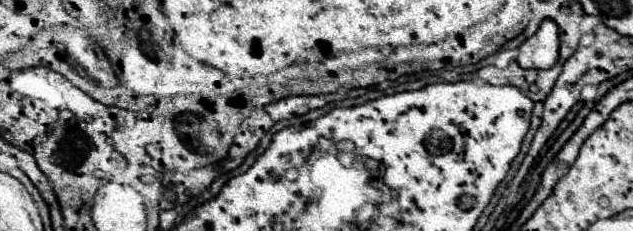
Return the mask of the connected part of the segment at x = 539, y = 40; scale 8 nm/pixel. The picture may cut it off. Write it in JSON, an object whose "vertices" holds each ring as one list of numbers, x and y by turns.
{"vertices":[[544,20,534,36,518,48,518,64,522,68,550,68,558,60,558,26]]}

